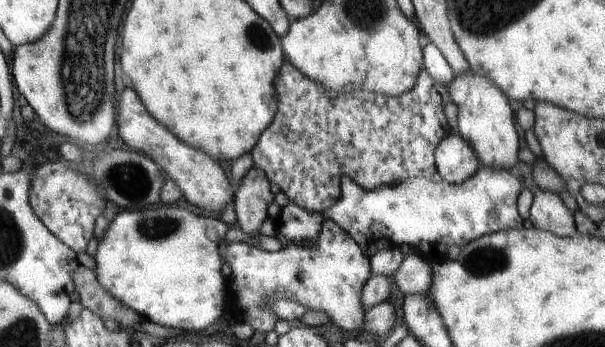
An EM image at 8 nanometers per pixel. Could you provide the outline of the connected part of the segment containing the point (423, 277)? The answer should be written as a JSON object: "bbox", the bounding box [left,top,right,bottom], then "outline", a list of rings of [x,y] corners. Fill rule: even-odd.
{"bbox":[393,251,431,295],"outline":[[[414,251],[404,254],[399,269],[393,274],[393,284],[406,295],[419,295],[431,288],[431,263]]]}

